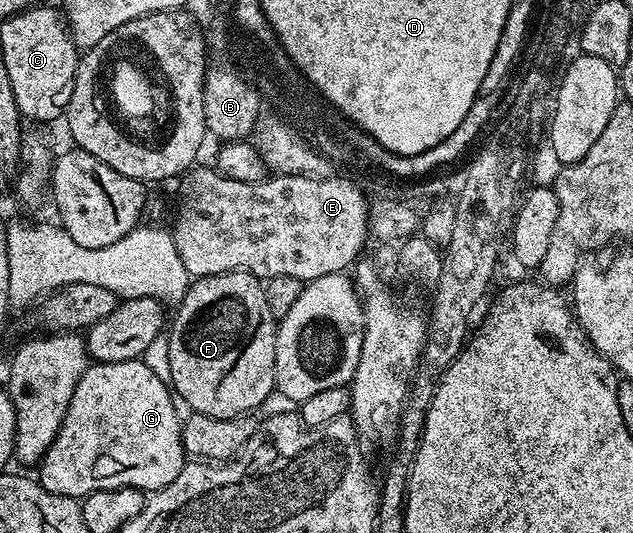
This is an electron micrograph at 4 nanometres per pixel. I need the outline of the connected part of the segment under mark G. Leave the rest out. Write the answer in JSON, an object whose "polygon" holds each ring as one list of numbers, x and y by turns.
{"polygon":[[143,359,127,360,126,362,106,362,105,364,89,363,88,369,84,371,78,386,74,390,74,398,70,398,70,406,66,410,66,418,62,422,62,426,58,430,50,450,38,465,40,485,46,490,50,490,50,494,62,494,63,496,77,498,89,496,98,490,118,490,119,488,137,488,142,493,151,494,170,486,170,482,174,482,174,478,178,478,178,474,184,469,186,463,183,434,181,432,182,416,176,413,175,403,177,404,177,401,174,399,169,385,164,384,162,378,158,378,158,374,154,374,154,370,150,370,150,366,144,364]]}

